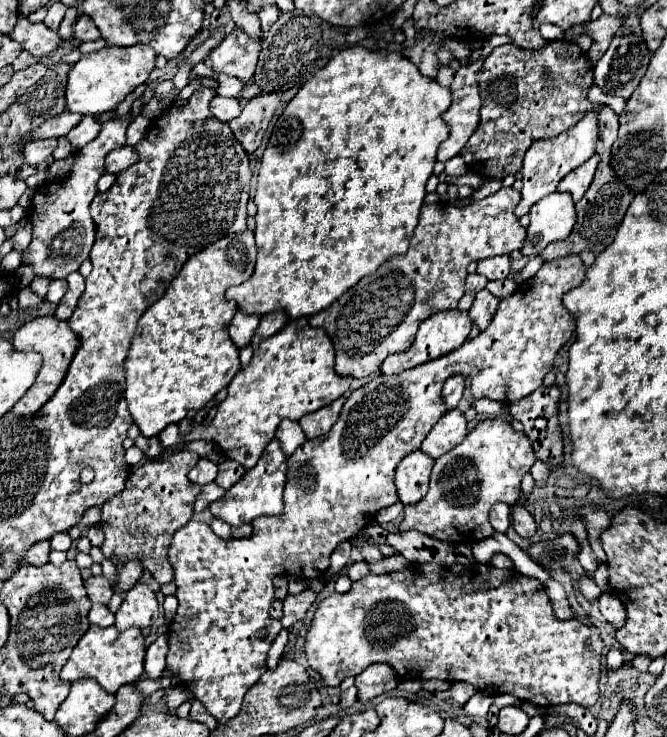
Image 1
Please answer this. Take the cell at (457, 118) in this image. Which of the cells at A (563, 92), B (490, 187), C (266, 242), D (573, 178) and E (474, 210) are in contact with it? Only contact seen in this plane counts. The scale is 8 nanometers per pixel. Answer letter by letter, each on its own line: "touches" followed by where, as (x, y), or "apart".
A: touches (479, 91)
B: apart
C: touches (445, 122)
D: apart
E: apart

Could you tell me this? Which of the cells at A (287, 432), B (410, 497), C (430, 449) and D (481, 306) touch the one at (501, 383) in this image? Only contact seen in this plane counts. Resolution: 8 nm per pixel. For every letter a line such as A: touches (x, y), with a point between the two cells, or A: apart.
A: touches (296, 448)
B: touches (395, 471)
C: touches (430, 429)
D: touches (492, 318)

